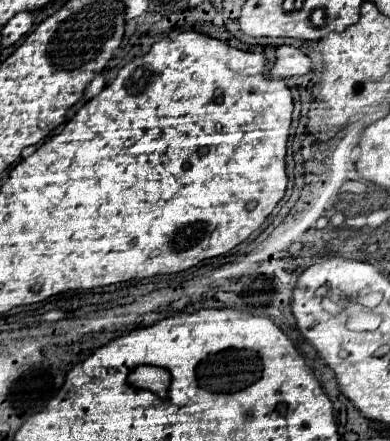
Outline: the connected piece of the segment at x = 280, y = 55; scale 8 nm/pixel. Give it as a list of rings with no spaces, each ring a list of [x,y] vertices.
[[[279,45],[275,53],[275,63],[271,65],[269,73],[273,77],[297,77],[297,75],[307,75],[311,71],[311,61],[305,53],[291,45]]]

